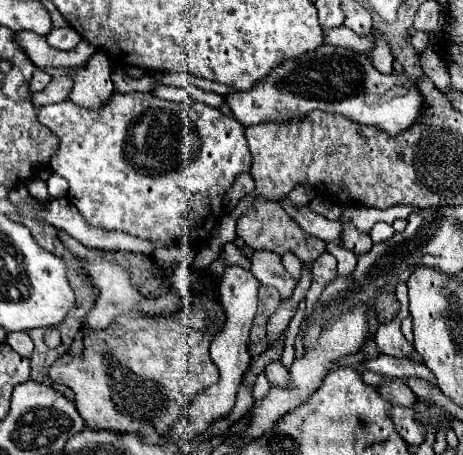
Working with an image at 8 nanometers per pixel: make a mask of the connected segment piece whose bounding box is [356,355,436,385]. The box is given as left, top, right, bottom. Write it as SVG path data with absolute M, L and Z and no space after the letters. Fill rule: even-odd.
M379 355L375 359L360 364L356 371L362 375L365 371L372 371L395 378L421 378L436 385L434 374L424 364L417 364L410 359L396 359L387 355Z

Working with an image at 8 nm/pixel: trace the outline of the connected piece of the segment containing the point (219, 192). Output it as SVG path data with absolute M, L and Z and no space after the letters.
M114 91L98 109L82 107L70 99L40 107L38 121L60 139L60 149L50 167L70 183L70 201L74 201L86 223L148 239L154 249L182 241L188 231L192 231L192 245L204 245L224 217L224 195L240 173L250 171L252 157L244 139L244 125L194 99L176 103L152 93Z

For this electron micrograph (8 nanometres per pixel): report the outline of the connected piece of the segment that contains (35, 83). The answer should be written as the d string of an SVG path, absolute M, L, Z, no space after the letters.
M36 69L36 71L34 71L34 75L32 75L32 79L30 79L30 91L32 91L32 93L42 91L42 89L48 85L48 81L50 81L50 79L52 79L52 77L50 77L46 71Z

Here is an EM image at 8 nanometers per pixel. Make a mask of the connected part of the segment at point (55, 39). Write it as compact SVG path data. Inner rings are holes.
M72 27L52 29L52 31L46 35L46 41L48 41L48 45L52 45L54 49L68 51L68 49L72 49L72 47L76 47L76 45L78 45L80 35L78 35Z

